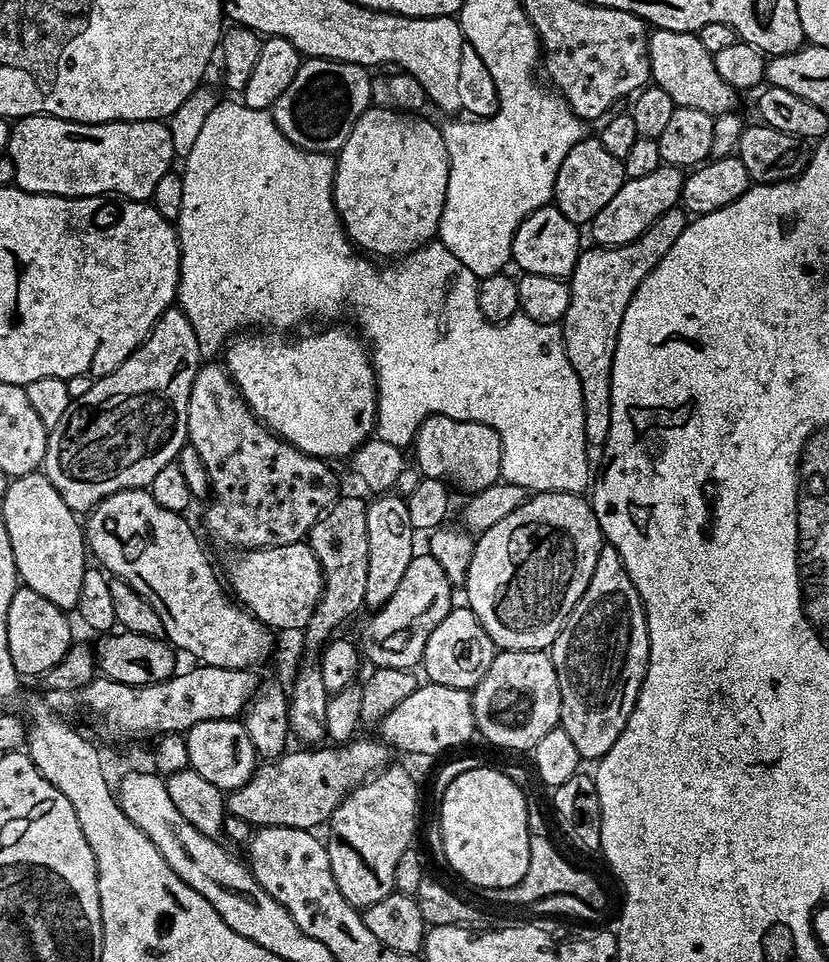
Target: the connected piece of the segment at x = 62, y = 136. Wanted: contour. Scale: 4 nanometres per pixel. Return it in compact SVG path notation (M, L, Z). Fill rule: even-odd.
M21 116L12 124L12 133L8 143L8 154L14 162L14 174L16 175L15 187L24 192L37 192L47 196L106 196L115 194L126 200L151 201L154 194L154 186L158 186L162 174L166 174L173 167L172 160L177 159L174 150L174 142L170 142L170 130L164 120L111 120L105 124L79 124L73 120L63 120L57 116Z

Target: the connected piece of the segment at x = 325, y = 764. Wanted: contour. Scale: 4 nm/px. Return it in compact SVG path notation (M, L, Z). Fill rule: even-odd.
M353 738L340 747L312 746L307 749L309 752L288 750L283 756L278 756L271 762L261 763L241 788L227 793L227 811L257 829L316 830L319 829L319 824L320 827L327 825L336 807L358 785L375 776L389 763L390 748L383 740L360 739Z

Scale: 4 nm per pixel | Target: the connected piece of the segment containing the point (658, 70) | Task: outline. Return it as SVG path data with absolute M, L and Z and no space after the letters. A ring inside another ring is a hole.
M665 28L649 31L648 61L651 83L666 90L666 94L674 98L676 107L702 110L713 118L735 109L737 91L722 78L722 74L718 74L718 66L714 66L714 54L702 46L697 33Z

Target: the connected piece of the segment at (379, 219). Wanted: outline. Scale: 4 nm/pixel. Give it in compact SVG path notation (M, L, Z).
M369 106L358 118L354 130L350 130L350 138L341 146L338 155L335 157L336 178L332 193L334 203L340 215L340 220L348 232L348 238L356 245L361 253L367 254L372 258L399 258L408 255L415 248L421 248L429 243L439 233L440 219L442 218L442 206L446 202L446 186L448 185L448 155L446 154L446 142L444 133L439 127L435 128L428 120L423 120L423 115L410 112L395 112L389 108L377 108Z

